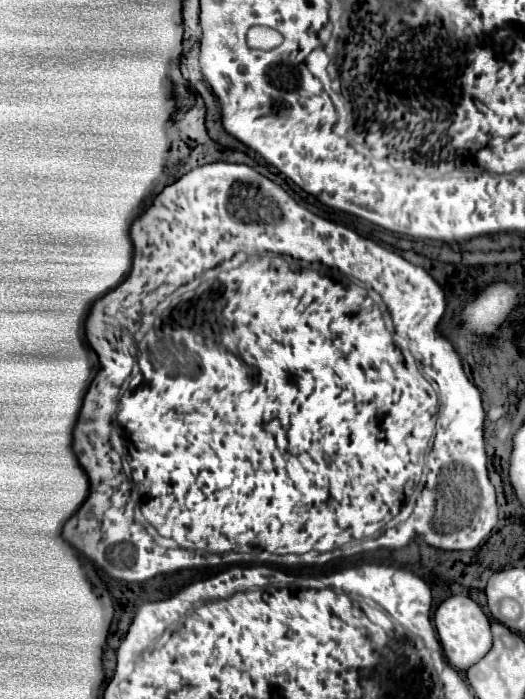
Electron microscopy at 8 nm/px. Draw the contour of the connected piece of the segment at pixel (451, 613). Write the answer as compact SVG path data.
M452 594L446 600L442 600L434 612L434 626L438 632L438 640L442 644L444 656L456 670L468 670L482 656L486 656L486 652L492 646L490 620L482 612L482 608L468 596Z

